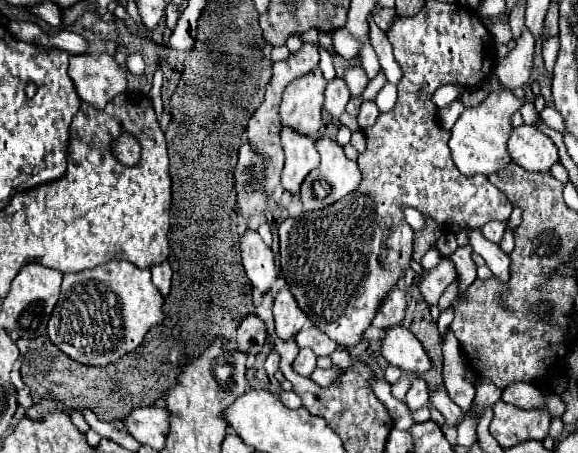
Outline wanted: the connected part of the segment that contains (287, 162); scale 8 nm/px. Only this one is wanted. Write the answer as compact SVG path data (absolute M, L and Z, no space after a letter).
M284 128L280 134L282 152L284 152L284 168L282 168L282 186L290 194L300 194L300 184L308 176L310 170L318 166L318 152L314 148L314 140L294 130Z

